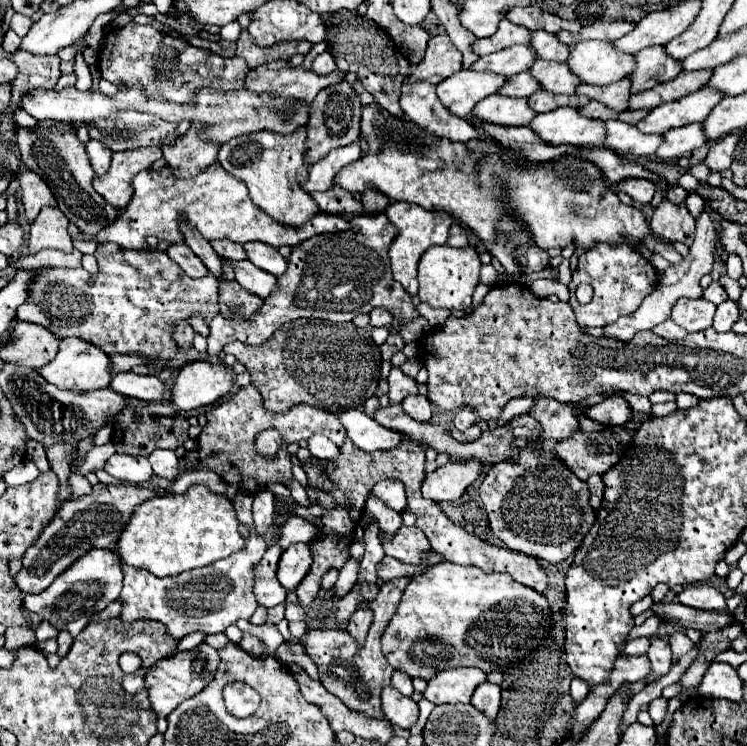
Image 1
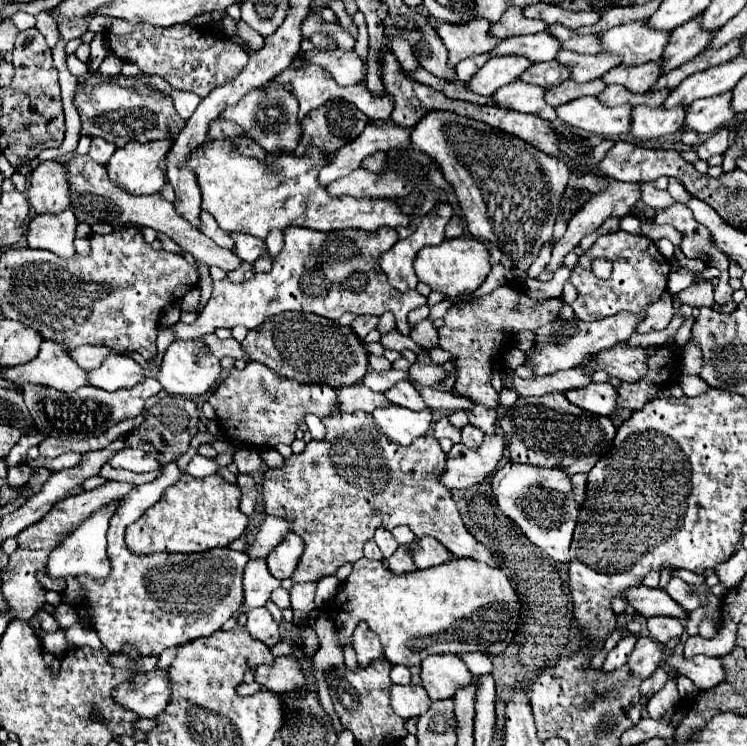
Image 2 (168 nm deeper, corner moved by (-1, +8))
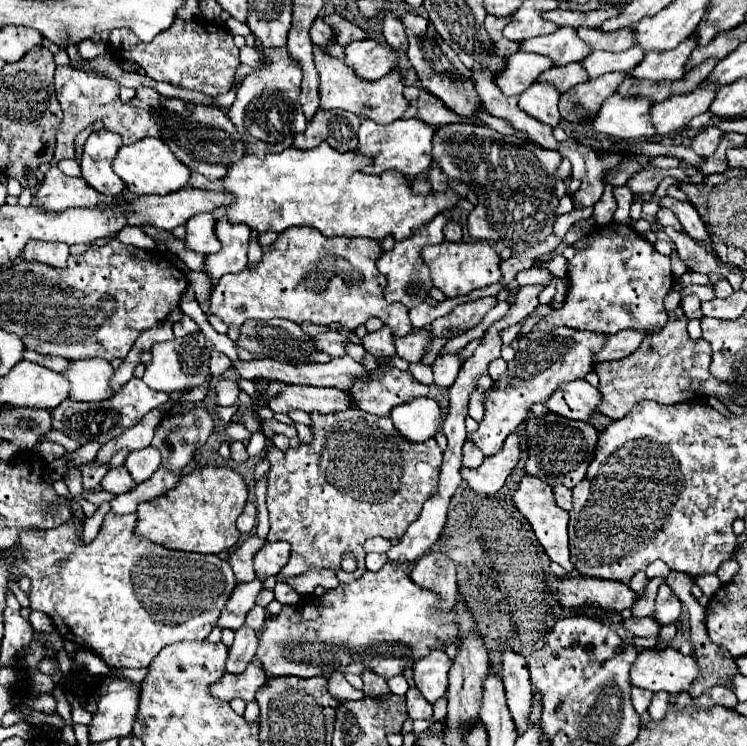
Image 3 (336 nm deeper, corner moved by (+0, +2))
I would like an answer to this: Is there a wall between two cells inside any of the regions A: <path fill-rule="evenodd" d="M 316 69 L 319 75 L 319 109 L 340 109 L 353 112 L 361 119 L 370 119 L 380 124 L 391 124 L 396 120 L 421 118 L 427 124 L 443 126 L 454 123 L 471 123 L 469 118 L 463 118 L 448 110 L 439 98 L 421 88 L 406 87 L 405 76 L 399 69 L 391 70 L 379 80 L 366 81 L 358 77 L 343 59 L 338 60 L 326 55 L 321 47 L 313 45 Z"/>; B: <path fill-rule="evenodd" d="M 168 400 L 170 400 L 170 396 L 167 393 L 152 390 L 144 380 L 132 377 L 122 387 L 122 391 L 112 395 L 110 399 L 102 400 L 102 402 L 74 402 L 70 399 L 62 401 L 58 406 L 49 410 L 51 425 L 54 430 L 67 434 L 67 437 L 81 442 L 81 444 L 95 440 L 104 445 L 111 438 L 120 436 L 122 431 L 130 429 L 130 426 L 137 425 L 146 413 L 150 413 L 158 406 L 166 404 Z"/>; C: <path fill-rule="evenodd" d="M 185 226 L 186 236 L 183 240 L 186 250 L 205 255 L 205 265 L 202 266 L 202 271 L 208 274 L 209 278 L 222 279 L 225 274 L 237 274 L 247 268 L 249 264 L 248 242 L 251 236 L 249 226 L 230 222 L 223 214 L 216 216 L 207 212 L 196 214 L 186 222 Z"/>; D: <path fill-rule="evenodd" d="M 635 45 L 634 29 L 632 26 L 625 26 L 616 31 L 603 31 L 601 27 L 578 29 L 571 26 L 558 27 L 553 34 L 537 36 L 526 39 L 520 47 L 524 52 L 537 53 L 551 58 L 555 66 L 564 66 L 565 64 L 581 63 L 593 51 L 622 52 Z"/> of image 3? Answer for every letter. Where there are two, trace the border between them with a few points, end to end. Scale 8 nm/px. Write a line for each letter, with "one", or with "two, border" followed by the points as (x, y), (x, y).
A: two, border (406, 87), (403, 96), (408, 105), (401, 116), (402, 118)
B: one
C: two, border (217, 216), (213, 224), (213, 232), (220, 246), (216, 251), (205, 255)
D: two, border (577, 29), (577, 35), (593, 50)

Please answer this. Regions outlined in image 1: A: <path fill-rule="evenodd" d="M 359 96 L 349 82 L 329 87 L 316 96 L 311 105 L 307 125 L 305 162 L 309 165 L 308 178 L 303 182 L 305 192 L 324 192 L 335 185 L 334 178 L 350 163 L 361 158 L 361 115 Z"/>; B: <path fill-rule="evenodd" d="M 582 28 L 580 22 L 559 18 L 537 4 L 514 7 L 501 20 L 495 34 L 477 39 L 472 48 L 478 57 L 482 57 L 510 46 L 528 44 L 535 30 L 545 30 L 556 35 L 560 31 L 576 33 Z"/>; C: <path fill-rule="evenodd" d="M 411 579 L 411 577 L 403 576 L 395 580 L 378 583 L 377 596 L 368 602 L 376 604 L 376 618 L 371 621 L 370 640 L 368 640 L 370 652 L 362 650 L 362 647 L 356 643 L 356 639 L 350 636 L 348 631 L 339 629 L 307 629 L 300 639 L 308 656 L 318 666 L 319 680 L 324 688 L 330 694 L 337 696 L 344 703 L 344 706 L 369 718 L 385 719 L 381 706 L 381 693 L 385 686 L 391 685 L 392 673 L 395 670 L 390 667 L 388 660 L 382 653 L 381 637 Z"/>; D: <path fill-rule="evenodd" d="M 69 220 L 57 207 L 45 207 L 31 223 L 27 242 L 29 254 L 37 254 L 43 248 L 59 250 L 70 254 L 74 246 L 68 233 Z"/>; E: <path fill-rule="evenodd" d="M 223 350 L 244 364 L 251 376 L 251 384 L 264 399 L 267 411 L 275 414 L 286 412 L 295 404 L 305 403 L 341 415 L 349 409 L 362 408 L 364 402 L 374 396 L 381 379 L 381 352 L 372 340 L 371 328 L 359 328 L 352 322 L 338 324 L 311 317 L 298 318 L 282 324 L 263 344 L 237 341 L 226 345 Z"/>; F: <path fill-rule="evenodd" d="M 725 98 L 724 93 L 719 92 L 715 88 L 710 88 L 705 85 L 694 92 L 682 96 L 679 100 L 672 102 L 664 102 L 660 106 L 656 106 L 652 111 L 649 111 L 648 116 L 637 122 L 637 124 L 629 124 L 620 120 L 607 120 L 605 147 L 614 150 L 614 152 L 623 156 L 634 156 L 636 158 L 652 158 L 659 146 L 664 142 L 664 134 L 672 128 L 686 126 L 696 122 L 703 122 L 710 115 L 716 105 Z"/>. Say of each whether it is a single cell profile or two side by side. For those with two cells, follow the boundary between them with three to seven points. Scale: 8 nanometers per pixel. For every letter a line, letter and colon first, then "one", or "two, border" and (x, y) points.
A: two, border (358, 142), (334, 147), (321, 159), (309, 165)
B: two, border (505, 18), (514, 24), (523, 25), (531, 31)
C: one
D: one
E: one
F: two, border (634, 125), (646, 133), (660, 132), (663, 135)

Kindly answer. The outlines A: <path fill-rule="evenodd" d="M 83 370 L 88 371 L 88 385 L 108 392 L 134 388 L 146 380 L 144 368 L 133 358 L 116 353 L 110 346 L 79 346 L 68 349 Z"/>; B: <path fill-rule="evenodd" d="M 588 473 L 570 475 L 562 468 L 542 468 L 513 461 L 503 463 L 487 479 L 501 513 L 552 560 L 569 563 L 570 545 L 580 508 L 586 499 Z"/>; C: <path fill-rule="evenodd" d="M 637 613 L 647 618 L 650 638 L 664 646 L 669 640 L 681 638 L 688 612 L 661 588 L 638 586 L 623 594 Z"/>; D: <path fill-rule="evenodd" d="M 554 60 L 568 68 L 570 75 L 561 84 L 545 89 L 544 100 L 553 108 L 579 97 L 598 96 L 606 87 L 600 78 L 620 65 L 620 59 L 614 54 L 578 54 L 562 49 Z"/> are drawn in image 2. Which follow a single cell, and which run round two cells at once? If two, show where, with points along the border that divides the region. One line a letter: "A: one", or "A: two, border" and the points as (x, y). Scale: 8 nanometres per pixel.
A: two, border (115, 353), (109, 355), (99, 365), (88, 371)
B: two, border (570, 475), (572, 497), (581, 505)
C: two, border (647, 619), (652, 615), (667, 615), (676, 617), (683, 622)
D: two, border (569, 79), (579, 83), (591, 81), (596, 77), (599, 79)

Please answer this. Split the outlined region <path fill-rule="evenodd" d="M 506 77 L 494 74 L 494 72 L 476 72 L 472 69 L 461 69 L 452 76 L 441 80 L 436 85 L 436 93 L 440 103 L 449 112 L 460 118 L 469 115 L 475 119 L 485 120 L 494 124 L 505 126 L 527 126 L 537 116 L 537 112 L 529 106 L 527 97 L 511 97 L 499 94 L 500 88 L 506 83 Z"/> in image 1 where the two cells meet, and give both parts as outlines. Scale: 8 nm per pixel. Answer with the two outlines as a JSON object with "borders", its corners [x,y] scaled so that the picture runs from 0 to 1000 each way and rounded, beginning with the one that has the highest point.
{"borders":[[[[617,92],[584,114],[589,138],[601,150],[616,158],[625,158],[629,149],[647,131],[668,125],[677,111],[677,103],[661,97],[637,97]]],[[[665,125],[643,134],[629,154],[661,166],[705,169],[719,155],[719,150],[708,142],[705,130],[691,131]]]]}

